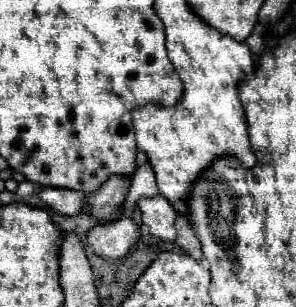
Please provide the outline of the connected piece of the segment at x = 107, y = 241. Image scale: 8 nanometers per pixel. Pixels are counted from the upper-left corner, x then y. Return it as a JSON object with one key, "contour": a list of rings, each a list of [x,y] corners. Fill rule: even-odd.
{"contour":[[[128,216],[118,218],[114,226],[112,224],[94,226],[86,236],[88,250],[102,258],[122,258],[138,240],[140,226]]]}

